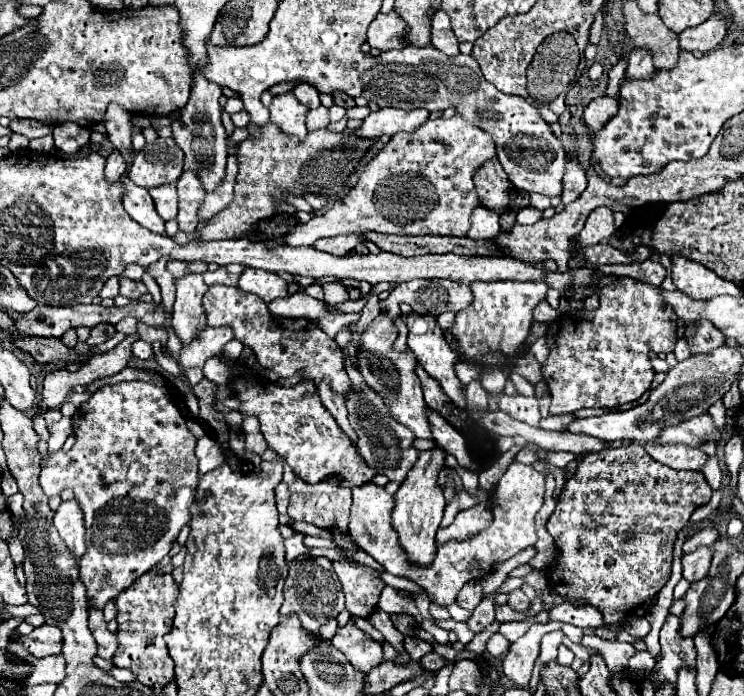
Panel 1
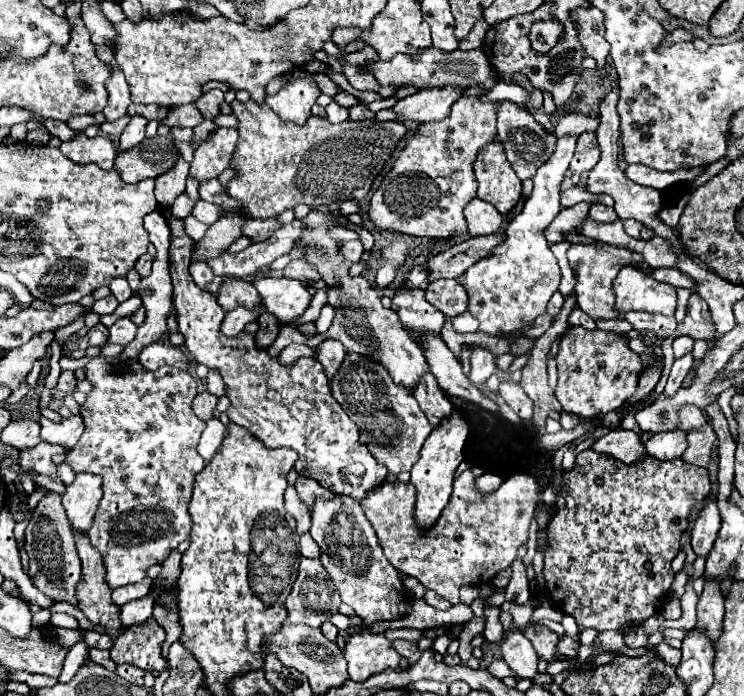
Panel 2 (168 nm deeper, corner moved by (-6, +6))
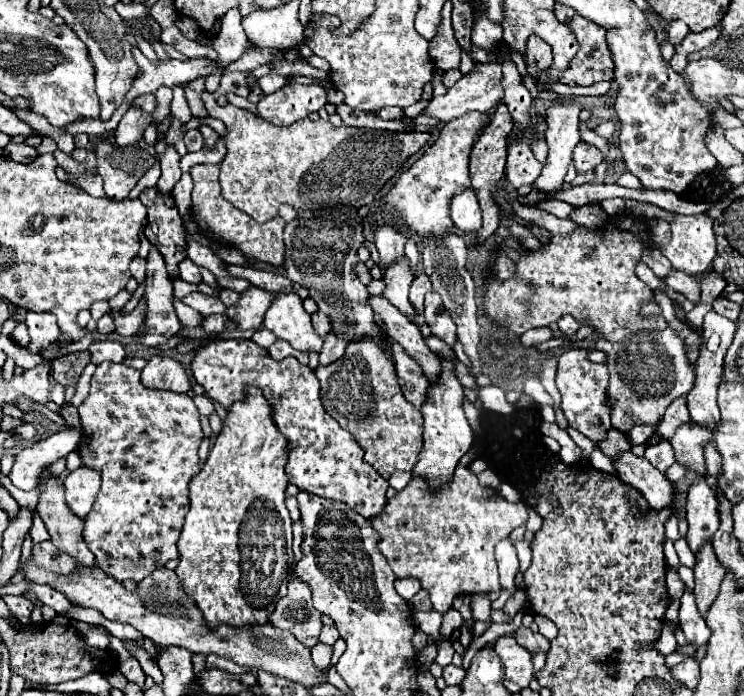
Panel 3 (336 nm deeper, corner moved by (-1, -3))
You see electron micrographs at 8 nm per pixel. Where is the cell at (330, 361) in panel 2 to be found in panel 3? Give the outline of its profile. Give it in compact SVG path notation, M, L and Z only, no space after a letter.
M333 331L325 337L325 343L323 343L323 351L319 355L319 361L321 365L329 365L331 361L337 361L343 353L345 353L345 347L347 347L347 341L343 337L337 337Z

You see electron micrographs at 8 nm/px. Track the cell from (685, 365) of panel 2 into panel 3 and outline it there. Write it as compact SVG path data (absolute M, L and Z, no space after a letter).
M637 425L629 431L629 443L631 445L645 445L645 441L655 433L655 427L643 427L643 425Z

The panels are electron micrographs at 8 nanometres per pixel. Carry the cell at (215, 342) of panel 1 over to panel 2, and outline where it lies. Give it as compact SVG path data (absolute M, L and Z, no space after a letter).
M236 308L236 310L228 312L226 318L222 320L220 332L224 336L238 336L248 322L254 322L258 318L258 314L260 314L258 310L252 312L252 310L246 310L246 308Z

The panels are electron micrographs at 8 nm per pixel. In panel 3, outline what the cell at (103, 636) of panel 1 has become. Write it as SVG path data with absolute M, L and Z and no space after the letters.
M49 467L45 469L45 473L41 473L41 481L37 483L37 491L39 491L37 513L39 513L39 517L43 519L43 523L45 523L45 527L47 527L47 531L49 531L49 535L51 535L53 545L55 545L59 551L63 551L63 553L75 557L81 567L93 567L93 565L95 565L93 553L89 553L89 549L87 549L87 545L85 545L85 541L83 541L83 519L79 519L77 515L71 513L71 509L69 509L69 505L67 505L67 501L65 501L65 485L59 481L59 477L51 475Z

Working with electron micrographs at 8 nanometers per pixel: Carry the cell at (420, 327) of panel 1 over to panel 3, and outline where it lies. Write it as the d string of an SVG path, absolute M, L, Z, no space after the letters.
M401 257L401 261L395 261L393 265L389 265L389 269L385 269L385 291L383 295L387 297L387 301L391 305L395 305L405 317L409 317L411 321L417 321L417 313L413 309L413 305L409 303L407 295L409 295L409 287L413 281L413 271L409 265L407 257Z

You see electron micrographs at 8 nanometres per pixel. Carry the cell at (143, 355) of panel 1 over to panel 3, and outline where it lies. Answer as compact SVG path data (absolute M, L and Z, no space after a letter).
M155 355L141 371L141 381L149 385L149 389L165 389L173 393L187 393L191 389L189 377L181 363L171 357Z

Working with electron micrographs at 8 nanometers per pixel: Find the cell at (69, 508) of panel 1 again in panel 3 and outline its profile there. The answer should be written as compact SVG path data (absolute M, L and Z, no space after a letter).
M83 465L67 475L65 479L67 505L77 517L85 517L85 513L91 511L95 495L99 493L99 481L101 481L101 473Z

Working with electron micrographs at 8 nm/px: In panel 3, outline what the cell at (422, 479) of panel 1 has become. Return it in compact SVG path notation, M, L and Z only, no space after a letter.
M441 357L441 363L443 363L441 377L439 377L439 381L431 381L425 405L421 407L423 421L425 421L425 431L423 431L425 445L423 445L419 463L413 469L413 475L427 477L429 485L433 485L433 489L447 483L453 477L457 461L469 451L469 447L473 443L473 431L463 413L465 395L463 395L463 385L459 383L457 373L455 373L455 363L445 357Z

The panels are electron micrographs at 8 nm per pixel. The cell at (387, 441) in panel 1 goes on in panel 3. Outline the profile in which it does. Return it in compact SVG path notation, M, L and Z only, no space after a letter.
M363 337L347 345L345 355L329 365L319 365L315 377L321 383L321 401L325 411L349 431L365 451L365 461L389 479L393 471L411 471L423 445L421 411L405 401L397 385L393 359L385 355L385 343Z

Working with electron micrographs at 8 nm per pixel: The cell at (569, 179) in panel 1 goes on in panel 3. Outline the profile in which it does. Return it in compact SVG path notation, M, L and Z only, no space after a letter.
M581 141L573 149L573 161L575 161L575 167L579 173L587 173L587 171L593 171L603 161L603 153L595 145Z

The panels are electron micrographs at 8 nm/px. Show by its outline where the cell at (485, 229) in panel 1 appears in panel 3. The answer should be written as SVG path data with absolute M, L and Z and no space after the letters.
M467 189L465 193L453 197L451 219L455 227L467 233L475 233L481 227L481 207L473 189Z

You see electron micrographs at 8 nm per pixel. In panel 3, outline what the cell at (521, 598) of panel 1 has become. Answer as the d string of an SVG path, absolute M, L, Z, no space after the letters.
M503 539L495 545L495 559L499 563L499 577L501 577L503 589L507 589L509 593L515 593L513 579L515 579L517 569L519 569L519 559L517 559L517 553L513 549L511 539Z

